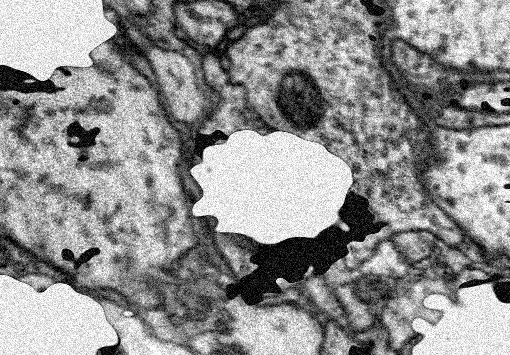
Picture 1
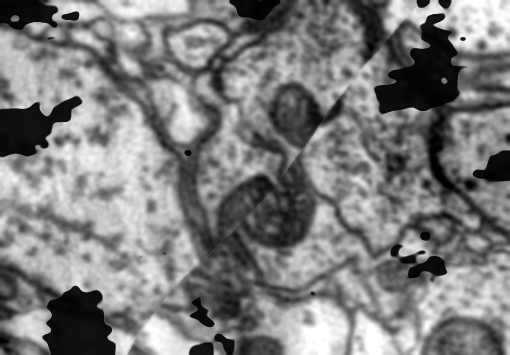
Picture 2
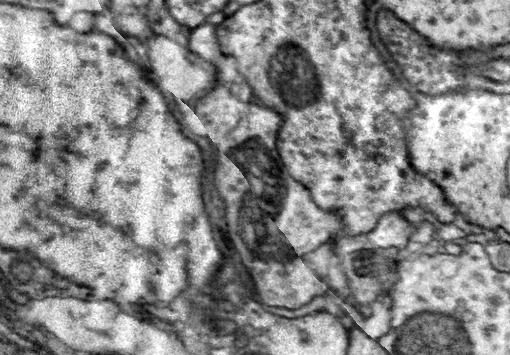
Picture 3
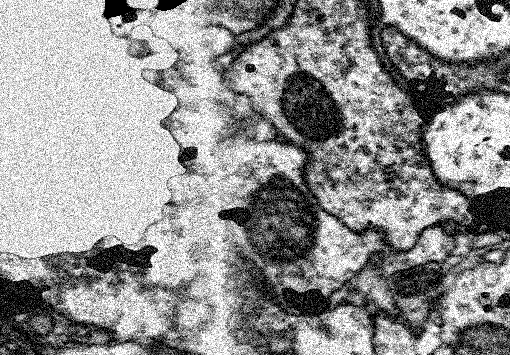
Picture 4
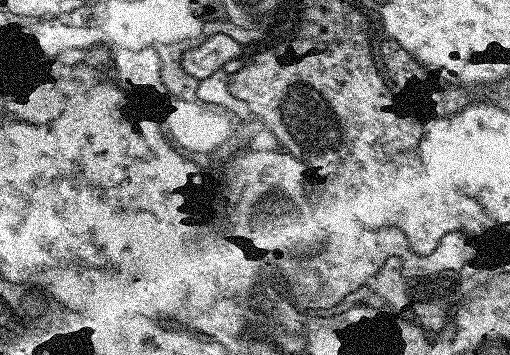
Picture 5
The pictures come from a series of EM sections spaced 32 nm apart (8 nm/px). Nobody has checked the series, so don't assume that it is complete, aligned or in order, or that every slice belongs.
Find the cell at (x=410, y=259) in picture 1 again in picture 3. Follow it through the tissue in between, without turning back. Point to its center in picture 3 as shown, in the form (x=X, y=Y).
(x=415, y=216)

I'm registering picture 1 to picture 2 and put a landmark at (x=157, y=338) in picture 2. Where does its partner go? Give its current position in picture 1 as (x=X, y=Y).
(x=129, y=336)

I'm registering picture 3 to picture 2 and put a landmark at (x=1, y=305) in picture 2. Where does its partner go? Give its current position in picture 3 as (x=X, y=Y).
(x=16, y=292)

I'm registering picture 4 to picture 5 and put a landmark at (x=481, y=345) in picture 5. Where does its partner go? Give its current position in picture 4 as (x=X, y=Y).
(x=467, y=337)

